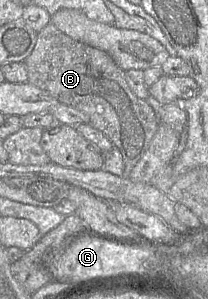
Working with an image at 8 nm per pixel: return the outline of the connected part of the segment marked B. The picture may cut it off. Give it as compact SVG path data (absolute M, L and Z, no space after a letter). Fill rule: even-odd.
M48 23L37 35L32 53L24 61L28 82L48 92L58 102L74 107L89 117L89 124L101 131L121 153L125 171L122 177L129 178L129 173L147 150L159 125L159 119L146 100L136 96L125 78L125 71L104 51L85 43L78 42L59 31L53 23Z

